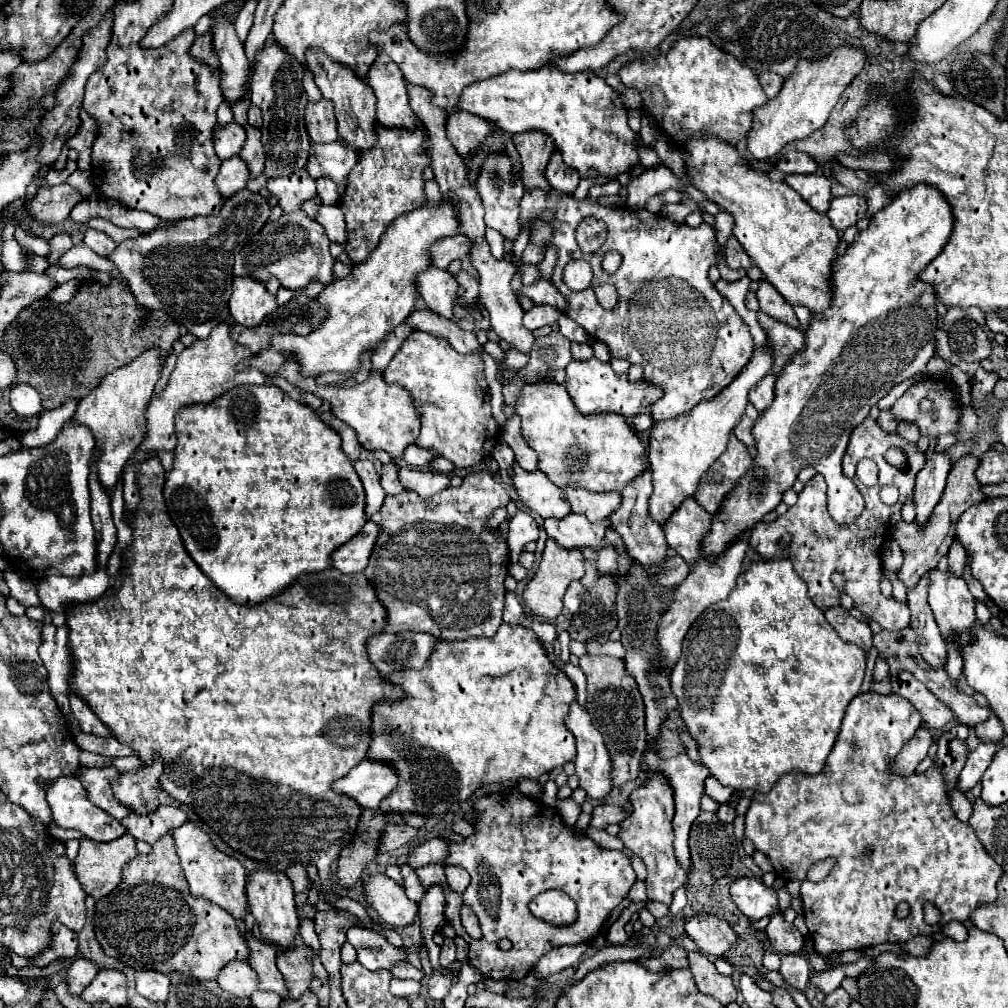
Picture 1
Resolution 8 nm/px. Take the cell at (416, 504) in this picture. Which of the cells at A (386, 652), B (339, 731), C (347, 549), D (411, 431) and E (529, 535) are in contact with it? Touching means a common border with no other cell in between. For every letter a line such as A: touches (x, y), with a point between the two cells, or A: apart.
A: touches (411, 631)
B: touches (378, 598)
C: touches (374, 542)
D: apart
E: touches (507, 545)

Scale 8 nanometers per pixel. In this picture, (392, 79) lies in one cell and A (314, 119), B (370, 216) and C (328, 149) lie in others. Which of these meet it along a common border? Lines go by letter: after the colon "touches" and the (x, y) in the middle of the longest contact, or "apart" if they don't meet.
A: apart
B: touches (399, 127)
C: apart

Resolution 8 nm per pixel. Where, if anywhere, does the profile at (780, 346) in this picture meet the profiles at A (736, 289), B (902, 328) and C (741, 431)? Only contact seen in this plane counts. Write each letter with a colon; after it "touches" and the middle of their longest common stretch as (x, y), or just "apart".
A: touches (757, 320)
B: touches (794, 355)
C: apart

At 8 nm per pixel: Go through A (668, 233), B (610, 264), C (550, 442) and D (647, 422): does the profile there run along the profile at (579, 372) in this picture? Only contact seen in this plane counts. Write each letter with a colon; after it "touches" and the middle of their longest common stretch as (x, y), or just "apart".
A: touches (658, 386)
B: apart
C: touches (592, 414)
D: touches (640, 413)

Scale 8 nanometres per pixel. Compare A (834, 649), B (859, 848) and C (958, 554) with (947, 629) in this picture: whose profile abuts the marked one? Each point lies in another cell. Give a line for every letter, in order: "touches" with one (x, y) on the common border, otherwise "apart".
A: apart
B: apart
C: touches (954, 573)

